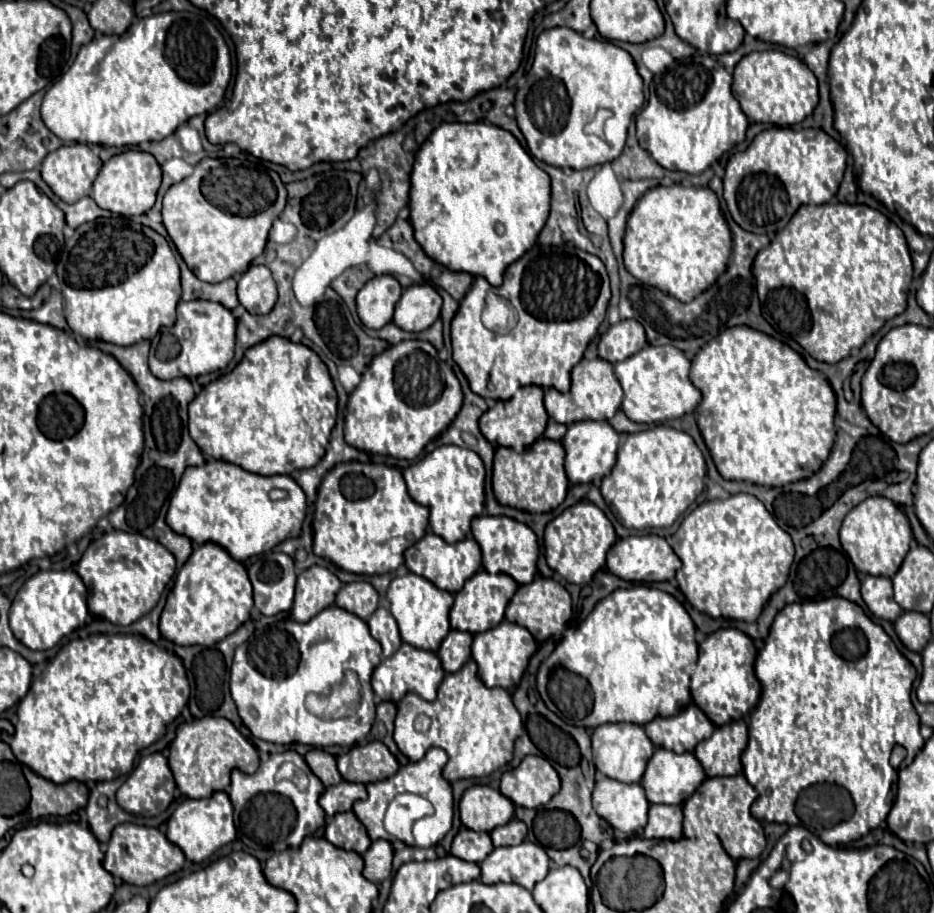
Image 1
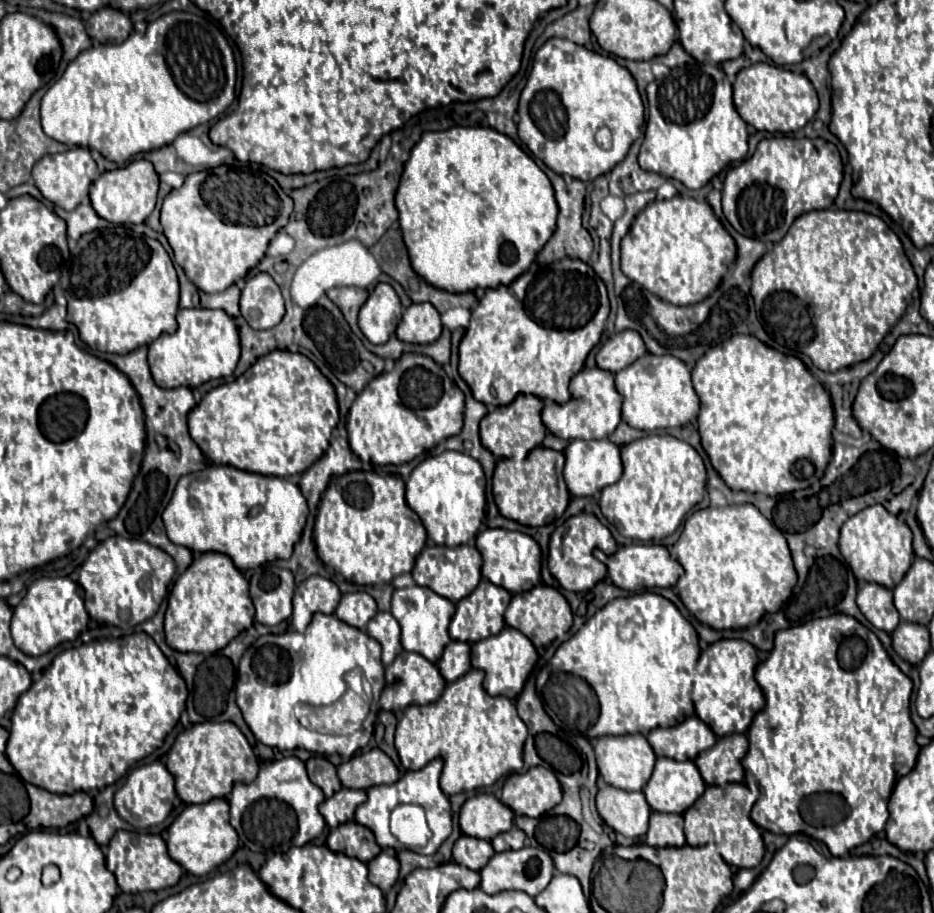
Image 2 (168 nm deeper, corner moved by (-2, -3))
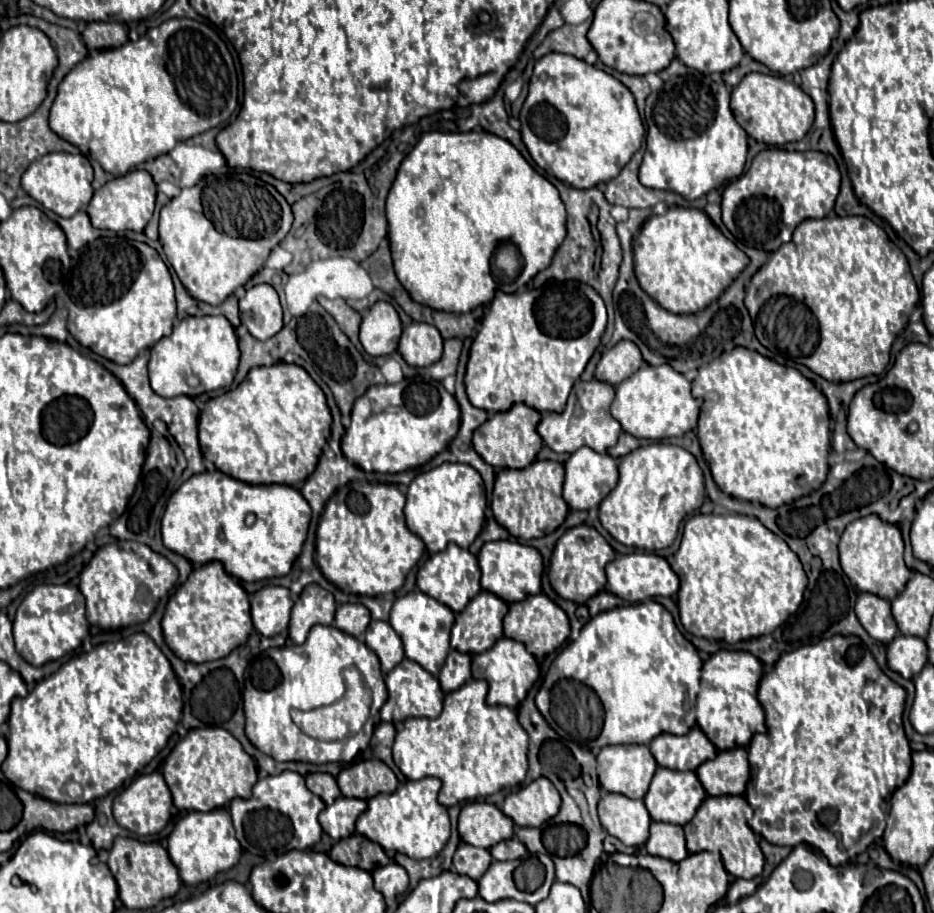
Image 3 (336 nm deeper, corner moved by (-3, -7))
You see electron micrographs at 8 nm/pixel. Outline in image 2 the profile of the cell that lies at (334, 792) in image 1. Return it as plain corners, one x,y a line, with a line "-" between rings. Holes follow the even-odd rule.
342,788
340,792
336,792
332,798
324,800
320,804
320,814
324,816
326,824
330,828
336,828
338,824
346,824
350,820
354,820
354,810
366,800
366,792
364,790
350,790
350,788

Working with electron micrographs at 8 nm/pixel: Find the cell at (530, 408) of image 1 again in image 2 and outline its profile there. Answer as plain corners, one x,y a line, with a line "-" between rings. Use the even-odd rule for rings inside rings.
518,396
508,406
498,406
490,414
486,414
480,422
480,440
486,450
490,450
498,458
514,458
522,460
528,452
542,444
546,436
546,426
540,420
542,400
536,396

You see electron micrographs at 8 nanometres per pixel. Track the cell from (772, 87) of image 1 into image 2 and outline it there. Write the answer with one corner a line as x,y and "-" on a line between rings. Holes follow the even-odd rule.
758,62
738,72
734,82
734,106
742,120
756,130
788,134
804,128
814,118
818,110
818,94
804,74

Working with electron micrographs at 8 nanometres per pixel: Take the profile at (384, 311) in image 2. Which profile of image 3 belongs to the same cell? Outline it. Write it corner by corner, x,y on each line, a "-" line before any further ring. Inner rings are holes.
375,302
363,316
359,340
367,354
371,356
385,356
397,350
401,336
401,320
397,310
385,302

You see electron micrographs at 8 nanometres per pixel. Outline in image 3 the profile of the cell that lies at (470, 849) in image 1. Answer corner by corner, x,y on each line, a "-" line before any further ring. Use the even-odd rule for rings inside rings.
465,842
459,844
459,848
453,856
453,866
457,868
457,872
463,876
469,876
473,880
479,880
491,862
493,862
493,858
491,858
489,850
477,848
477,846
471,846

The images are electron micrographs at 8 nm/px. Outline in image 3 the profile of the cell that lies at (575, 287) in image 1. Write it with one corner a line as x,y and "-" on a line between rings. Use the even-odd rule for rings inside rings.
551,280
541,288
525,290
521,294
507,294
497,290
469,350
465,388
471,404
487,412
505,412
513,404
523,402
539,412
561,412
575,380
583,374
589,358
593,356
605,326
605,302
597,290
579,280

